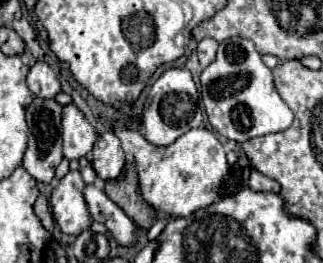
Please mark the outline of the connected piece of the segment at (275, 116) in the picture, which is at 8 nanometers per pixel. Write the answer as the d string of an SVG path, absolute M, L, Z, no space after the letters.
M234 36L220 42L216 60L202 70L200 94L208 122L228 140L244 142L254 136L280 132L294 120L292 110L276 92L270 68L262 62L262 56L248 38Z

